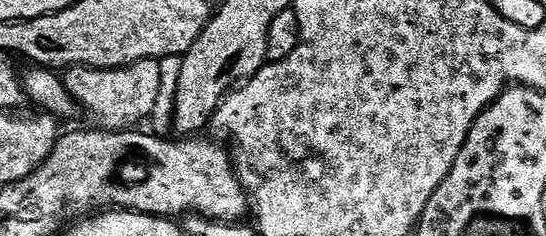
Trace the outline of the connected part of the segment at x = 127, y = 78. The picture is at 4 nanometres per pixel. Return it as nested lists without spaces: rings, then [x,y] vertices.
[[[139,60],[124,68],[67,69],[62,79],[66,90],[85,113],[92,115],[91,123],[101,130],[132,130],[149,119],[161,85],[159,60]]]

